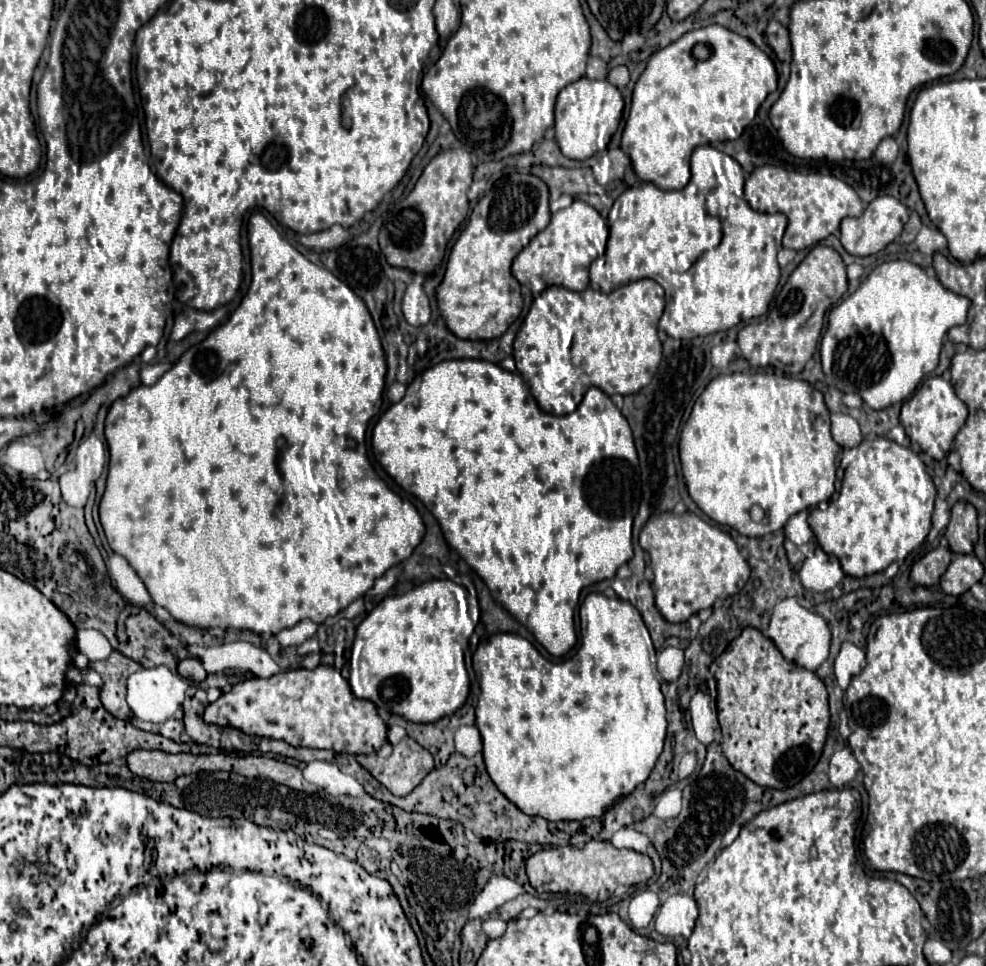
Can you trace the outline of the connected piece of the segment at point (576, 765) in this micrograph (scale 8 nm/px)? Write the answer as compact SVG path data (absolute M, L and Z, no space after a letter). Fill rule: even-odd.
M592 592L584 598L580 606L580 634L582 634L582 644L576 656L566 658L562 662L546 660L526 638L518 634L494 634L481 641L473 655L473 669L480 684L480 694L475 707L476 728L480 730L484 742L482 754L486 770L496 788L528 816L542 816L546 820L600 818L618 798L630 794L638 784L642 784L648 778L648 774L658 762L658 756L662 754L667 733L666 708L664 708L661 683L652 670L652 662L648 656L646 642L650 640L650 634L648 628L644 626L640 612L626 600L606 598L602 594ZM526 668L530 668L530 676L534 676L534 672L542 672L542 680L534 680L534 688L526 688Z

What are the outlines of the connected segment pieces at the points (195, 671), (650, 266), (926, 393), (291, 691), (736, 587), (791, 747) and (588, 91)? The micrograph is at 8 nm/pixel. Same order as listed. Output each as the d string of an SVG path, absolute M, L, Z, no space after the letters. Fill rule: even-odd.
M184 658L178 662L178 674L192 680L192 682L200 682L206 678L206 670L202 668L202 662L196 658Z
M698 146L690 158L690 170L690 182L684 186L684 190L662 190L652 182L646 182L646 184L624 190L614 202L608 215L609 236L605 253L594 260L589 267L589 285L593 289L604 293L610 293L622 284L634 282L638 278L656 280L665 290L665 309L658 323L658 328L664 330L672 338L686 338L686 340L698 338L698 336L708 336L708 334L722 332L722 330L728 330L728 328L736 326L742 320L742 304L750 304L750 308L746 308L746 320L764 316L768 312L768 306L772 302L774 290L776 290L780 280L780 267L776 262L776 252L779 252L782 248L782 238L788 223L787 217L782 213L756 212L748 206L748 202L744 200L744 172L742 172L742 166L736 160L732 160L730 156L726 156L724 152L720 152L712 146Z
M932 376L922 386L918 386L918 390L902 404L900 424L904 426L910 442L918 444L934 460L942 460L950 452L954 436L964 426L966 416L968 416L968 408L956 396L952 384L946 382L942 376Z
M318 666L316 670L296 668L288 672L278 672L270 678L250 678L238 682L232 686L230 692L222 694L216 702L212 702L206 708L204 720L216 726L232 726L252 736L284 740L292 746L326 748L346 754L372 754L380 750L380 746L386 742L386 730L388 730L384 720L378 716L376 706L370 700L358 700L352 694L350 684L332 666Z
M666 512L650 516L640 532L640 546L650 554L656 606L668 622L686 622L698 610L710 608L718 598L738 594L750 578L750 566L740 556L734 540L692 514Z
M744 628L742 634L730 642L726 652L714 660L712 668L718 682L716 706L724 736L722 750L728 762L760 786L788 788L798 784L816 766L826 742L830 714L824 682L814 672L784 660L772 640L756 628Z
M580 78L568 84L556 102L556 140L564 156L572 160L586 160L604 150L616 132L624 111L624 98L608 80Z

